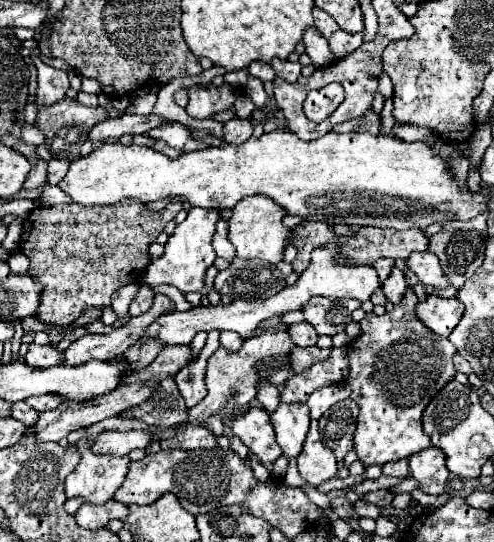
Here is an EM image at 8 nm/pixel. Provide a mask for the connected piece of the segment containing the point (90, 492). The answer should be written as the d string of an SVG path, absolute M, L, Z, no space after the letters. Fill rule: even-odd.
M93 437L79 439L81 461L77 469L65 479L65 495L67 499L81 497L85 503L105 505L115 497L115 491L123 485L127 475L129 457L111 457L111 455L95 455L85 443Z

